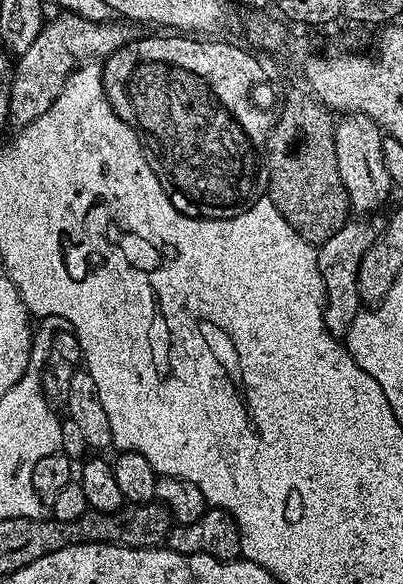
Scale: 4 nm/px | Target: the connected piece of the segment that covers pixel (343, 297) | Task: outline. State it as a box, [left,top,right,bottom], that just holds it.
[317,220,376,335]

